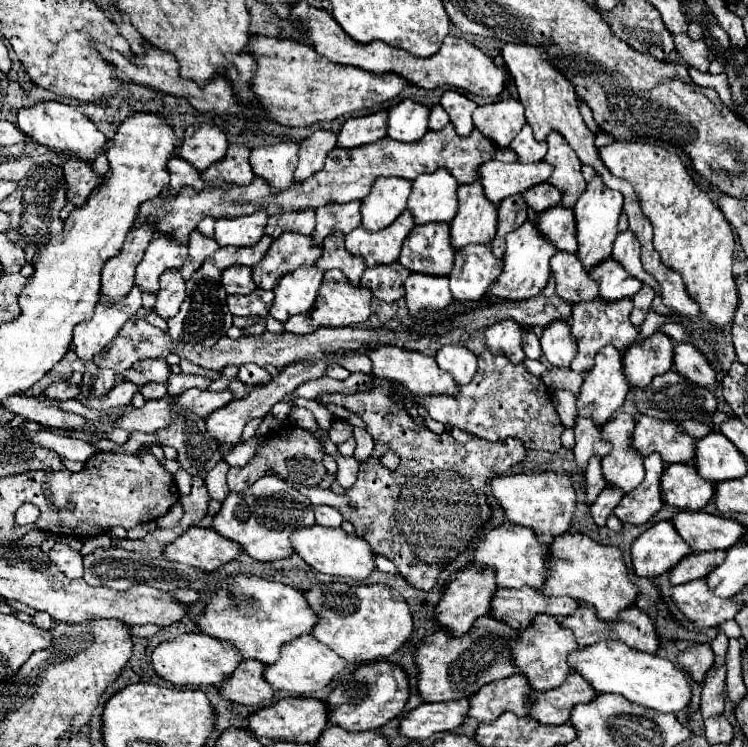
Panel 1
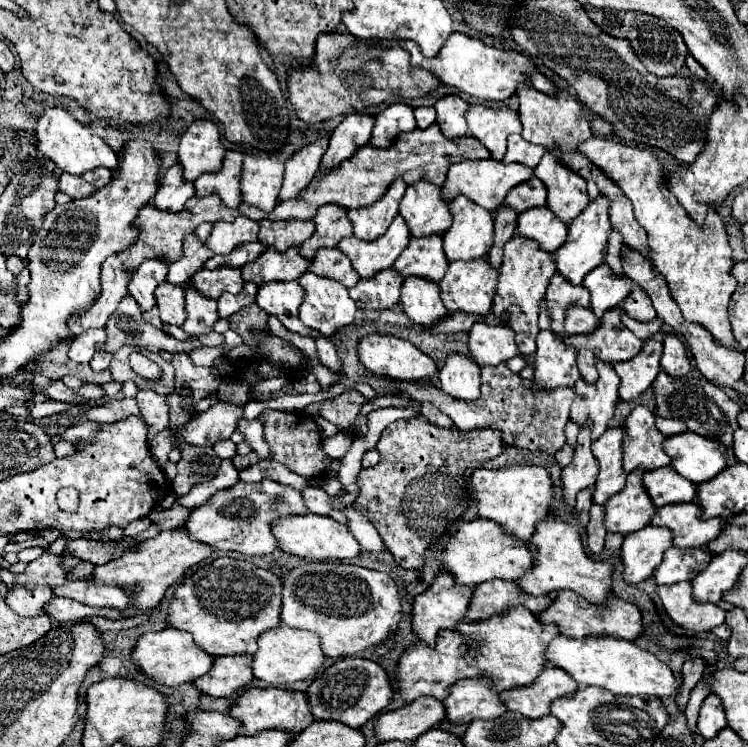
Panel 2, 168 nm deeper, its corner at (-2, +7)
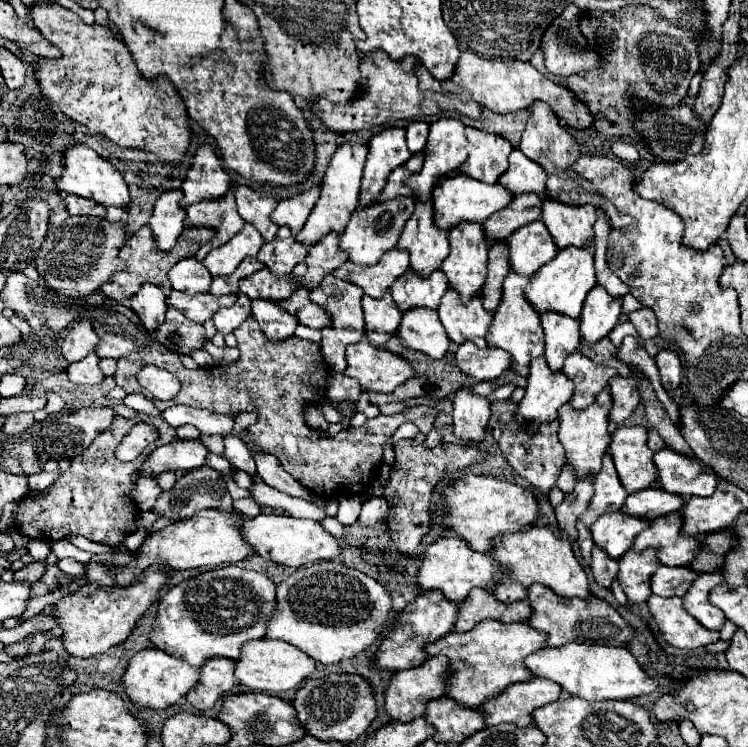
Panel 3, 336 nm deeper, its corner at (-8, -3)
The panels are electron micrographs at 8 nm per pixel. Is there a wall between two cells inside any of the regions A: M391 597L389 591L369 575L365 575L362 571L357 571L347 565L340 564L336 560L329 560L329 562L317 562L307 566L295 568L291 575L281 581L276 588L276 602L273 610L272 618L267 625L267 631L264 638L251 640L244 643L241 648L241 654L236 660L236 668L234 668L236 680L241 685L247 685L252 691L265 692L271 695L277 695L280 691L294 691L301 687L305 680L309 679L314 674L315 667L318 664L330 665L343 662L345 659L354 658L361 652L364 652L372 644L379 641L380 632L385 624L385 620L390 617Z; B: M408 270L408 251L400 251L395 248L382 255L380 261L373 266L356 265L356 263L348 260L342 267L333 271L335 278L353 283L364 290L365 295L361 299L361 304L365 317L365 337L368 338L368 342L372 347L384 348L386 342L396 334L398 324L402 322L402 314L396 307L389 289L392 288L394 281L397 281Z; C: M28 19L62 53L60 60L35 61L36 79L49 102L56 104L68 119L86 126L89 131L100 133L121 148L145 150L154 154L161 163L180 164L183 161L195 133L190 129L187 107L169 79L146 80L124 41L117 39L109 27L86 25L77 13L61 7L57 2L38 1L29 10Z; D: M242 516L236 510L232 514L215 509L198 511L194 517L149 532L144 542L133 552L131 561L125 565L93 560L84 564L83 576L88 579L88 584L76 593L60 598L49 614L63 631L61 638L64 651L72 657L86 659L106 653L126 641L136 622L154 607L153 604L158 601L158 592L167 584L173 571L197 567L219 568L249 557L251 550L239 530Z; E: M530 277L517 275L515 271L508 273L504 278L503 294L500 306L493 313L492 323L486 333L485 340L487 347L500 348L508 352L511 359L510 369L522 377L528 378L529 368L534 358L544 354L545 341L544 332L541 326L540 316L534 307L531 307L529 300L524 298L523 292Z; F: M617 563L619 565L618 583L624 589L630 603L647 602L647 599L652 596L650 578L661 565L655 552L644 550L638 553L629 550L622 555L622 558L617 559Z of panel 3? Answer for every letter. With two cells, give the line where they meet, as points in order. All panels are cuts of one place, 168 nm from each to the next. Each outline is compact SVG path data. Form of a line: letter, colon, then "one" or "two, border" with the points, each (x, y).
A: two, border (264, 636), (270, 639), (281, 639), (293, 644), (305, 652), (316, 664)
B: two, border (389, 290), (378, 298), (365, 294)
C: one
D: two, border (169, 574), (156, 566), (151, 566), (142, 578), (127, 586), (88, 584)
E: one
F: one

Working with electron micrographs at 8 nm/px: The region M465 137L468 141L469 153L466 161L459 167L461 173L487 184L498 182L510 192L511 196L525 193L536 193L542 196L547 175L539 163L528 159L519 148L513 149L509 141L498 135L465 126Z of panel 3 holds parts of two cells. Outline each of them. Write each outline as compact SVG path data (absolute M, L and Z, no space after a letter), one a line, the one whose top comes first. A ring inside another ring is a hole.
M465 126L468 141L468 157L459 171L487 184L496 183L509 166L509 155L513 150L509 141L479 129Z
M519 148L509 155L509 166L498 179L498 184L506 188L511 196L536 193L542 196L546 186L547 175L539 163L528 159Z

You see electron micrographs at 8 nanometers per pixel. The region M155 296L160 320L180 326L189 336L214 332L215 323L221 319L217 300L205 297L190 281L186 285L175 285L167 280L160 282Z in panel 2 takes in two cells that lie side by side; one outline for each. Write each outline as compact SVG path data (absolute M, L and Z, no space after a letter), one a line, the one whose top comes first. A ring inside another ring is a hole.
M165 280L156 287L155 296L160 320L181 326L186 319L185 285L175 285Z
M190 281L185 285L185 313L186 319L180 329L189 336L214 332L215 323L221 319L218 316L217 300L205 297L203 293L193 288Z

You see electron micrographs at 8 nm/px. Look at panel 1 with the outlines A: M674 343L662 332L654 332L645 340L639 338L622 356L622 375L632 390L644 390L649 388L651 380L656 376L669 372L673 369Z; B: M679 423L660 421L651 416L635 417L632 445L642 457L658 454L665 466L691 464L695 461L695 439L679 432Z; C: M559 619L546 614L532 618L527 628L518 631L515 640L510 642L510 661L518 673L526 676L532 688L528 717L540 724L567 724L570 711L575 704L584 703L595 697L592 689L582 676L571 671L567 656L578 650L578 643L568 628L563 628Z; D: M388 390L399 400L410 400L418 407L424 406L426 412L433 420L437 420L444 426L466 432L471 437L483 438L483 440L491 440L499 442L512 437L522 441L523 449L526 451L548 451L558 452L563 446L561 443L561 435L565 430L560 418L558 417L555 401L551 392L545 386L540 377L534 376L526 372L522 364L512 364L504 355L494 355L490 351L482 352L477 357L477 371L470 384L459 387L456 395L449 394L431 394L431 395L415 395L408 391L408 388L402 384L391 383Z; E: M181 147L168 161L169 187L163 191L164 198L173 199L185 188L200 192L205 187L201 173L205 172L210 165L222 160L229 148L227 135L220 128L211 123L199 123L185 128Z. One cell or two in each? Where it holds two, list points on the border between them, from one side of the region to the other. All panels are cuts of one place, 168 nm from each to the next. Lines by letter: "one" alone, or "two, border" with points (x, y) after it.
A: one
B: one
C: two, border (571, 671), (563, 679), (562, 683), (556, 687), (551, 687), (545, 691), (533, 691)
D: one
E: two, border (177, 152), (180, 157), (190, 163), (200, 173)

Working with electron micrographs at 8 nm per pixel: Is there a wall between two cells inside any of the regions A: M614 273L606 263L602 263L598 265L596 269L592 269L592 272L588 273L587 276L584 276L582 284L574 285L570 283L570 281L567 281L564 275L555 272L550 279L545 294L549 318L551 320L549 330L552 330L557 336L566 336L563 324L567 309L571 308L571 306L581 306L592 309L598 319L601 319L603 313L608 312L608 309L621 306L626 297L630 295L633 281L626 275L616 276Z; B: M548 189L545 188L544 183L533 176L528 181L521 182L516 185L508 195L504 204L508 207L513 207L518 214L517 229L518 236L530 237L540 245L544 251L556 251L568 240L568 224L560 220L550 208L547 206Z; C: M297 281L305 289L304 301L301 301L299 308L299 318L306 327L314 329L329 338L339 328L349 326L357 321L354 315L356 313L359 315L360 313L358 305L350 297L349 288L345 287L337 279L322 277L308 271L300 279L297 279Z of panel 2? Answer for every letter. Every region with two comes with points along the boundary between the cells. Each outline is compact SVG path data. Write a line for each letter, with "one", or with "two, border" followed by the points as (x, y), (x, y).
A: two, border (583, 283), (589, 294), (589, 308)
B: two, border (546, 205), (526, 208), (519, 213)
C: one

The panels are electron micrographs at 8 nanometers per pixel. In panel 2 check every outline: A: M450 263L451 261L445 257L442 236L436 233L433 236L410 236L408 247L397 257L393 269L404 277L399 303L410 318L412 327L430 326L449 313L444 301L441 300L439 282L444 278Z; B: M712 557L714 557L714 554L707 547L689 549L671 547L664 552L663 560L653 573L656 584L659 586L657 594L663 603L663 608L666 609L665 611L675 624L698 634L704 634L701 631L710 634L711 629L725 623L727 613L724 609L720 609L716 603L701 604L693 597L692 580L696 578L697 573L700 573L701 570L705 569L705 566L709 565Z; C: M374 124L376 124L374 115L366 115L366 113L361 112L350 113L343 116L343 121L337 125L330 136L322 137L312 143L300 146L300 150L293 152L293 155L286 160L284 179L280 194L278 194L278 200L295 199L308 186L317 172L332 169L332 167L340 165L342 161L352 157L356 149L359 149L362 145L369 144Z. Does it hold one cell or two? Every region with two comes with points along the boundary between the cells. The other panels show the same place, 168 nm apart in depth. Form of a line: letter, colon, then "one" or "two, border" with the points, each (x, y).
A: two, border (404, 278), (409, 275), (415, 275), (438, 282)
B: two, border (691, 581), (683, 580), (659, 586)
C: two, border (329, 136), (326, 149), (321, 156), (319, 170)

